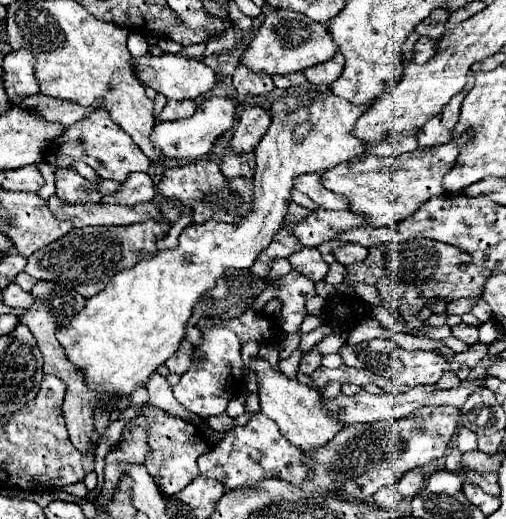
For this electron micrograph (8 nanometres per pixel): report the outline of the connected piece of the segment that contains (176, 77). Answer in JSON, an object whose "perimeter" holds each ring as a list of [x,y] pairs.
{"perimeter":[[[168,53],[162,55],[162,57],[146,55],[146,57],[138,59],[138,61],[134,61],[134,69],[136,69],[138,79],[144,85],[148,85],[154,91],[164,93],[168,99],[176,99],[176,101],[196,99],[200,95],[206,95],[208,91],[212,91],[218,85],[218,77],[208,65],[204,65],[198,59],[186,59],[182,55],[168,55]]]}

